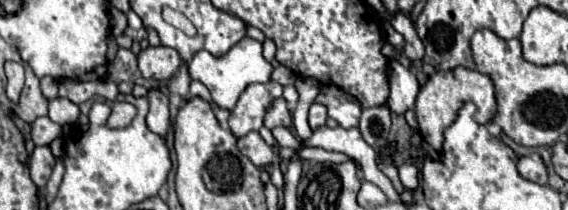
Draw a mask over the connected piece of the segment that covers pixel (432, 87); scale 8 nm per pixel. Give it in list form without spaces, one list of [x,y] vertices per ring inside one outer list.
[[[458,66],[454,70],[446,70],[446,72],[434,72],[426,84],[420,88],[418,98],[416,98],[416,120],[418,120],[418,128],[422,138],[434,148],[440,150],[442,148],[442,132],[446,126],[450,126],[456,118],[458,108],[462,106],[462,102],[472,100],[478,108],[478,122],[486,124],[494,118],[496,114],[496,98],[494,98],[494,86],[490,76],[478,72],[478,70],[468,70],[464,66]]]

